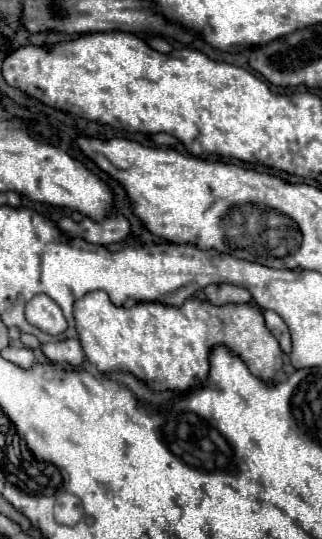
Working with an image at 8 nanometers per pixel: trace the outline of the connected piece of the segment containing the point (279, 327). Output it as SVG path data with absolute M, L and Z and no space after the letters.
M264 310L264 318L266 318L266 326L268 326L268 330L274 334L274 338L278 340L278 344L280 344L280 348L282 348L282 352L290 352L290 348L292 348L292 342L290 342L290 332L288 332L288 326L284 324L284 320L276 314L276 312L272 312L272 310Z

